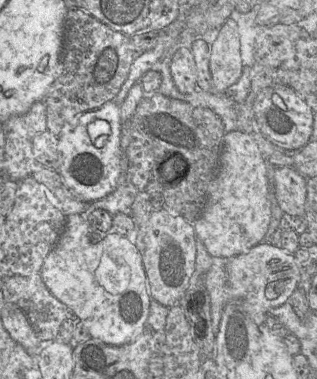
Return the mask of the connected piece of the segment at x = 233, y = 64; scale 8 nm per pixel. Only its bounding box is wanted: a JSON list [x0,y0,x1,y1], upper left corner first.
[210,17,243,94]

